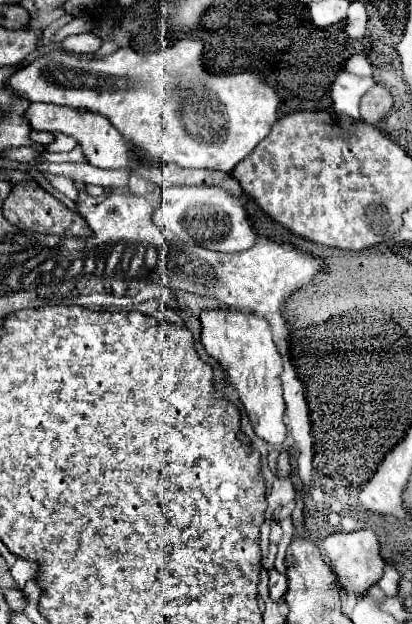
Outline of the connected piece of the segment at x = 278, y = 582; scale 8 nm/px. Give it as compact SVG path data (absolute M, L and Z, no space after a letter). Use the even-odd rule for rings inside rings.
M276 569L270 571L270 596L274 601L280 601L287 590L287 577Z

